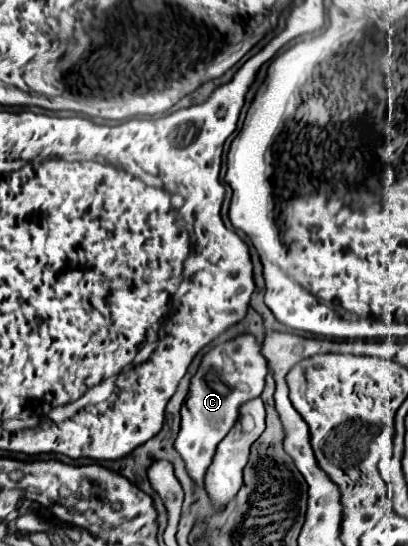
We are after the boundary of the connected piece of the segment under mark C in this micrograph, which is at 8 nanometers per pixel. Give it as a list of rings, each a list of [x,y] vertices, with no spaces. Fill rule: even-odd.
[[[249,334],[219,344],[203,356],[201,366],[191,380],[187,400],[181,408],[181,430],[175,440],[175,450],[181,454],[187,474],[191,476],[195,486],[203,486],[205,472],[213,462],[219,442],[229,434],[229,430],[235,426],[239,418],[239,408],[245,402],[261,396],[265,388],[265,376],[267,376],[267,360],[261,354],[261,342]],[[227,356],[237,366],[233,374],[223,372],[223,360]]]

